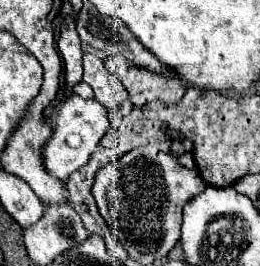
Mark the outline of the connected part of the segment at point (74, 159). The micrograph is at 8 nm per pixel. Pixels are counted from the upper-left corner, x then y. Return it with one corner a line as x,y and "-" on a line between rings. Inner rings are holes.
73,93
59,107
53,135
49,137
49,141
41,149
43,167
47,169
47,173
51,177
55,177
59,181
67,181
73,171
81,169
89,161
91,153
95,151
95,147
99,145
99,141
107,133
107,129
109,129
107,109
101,103
97,103
95,99
83,99

